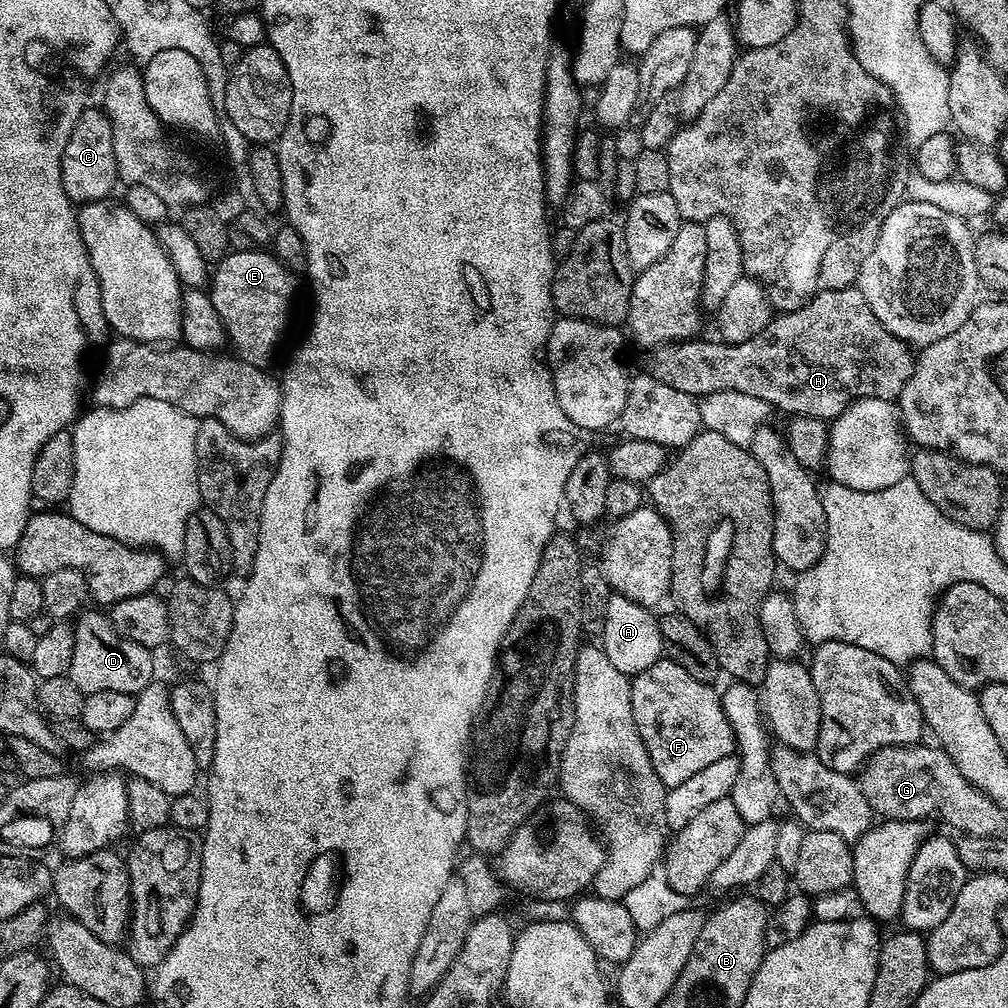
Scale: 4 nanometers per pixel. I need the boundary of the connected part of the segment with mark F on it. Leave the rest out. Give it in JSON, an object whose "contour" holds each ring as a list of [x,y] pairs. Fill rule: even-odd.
{"contour":[[[661,658],[654,666],[631,677],[631,682],[634,722],[646,746],[646,754],[650,754],[650,762],[665,788],[682,786],[682,782],[694,778],[698,770],[706,770],[706,766],[718,762],[718,758],[726,758],[737,751],[734,730],[723,712],[721,693],[715,692],[711,683],[694,678],[694,674],[667,658]]]}

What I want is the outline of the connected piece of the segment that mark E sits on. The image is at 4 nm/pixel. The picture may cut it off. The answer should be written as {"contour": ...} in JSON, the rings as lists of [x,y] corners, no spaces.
{"contour":[[[268,250],[251,252],[229,251],[215,265],[210,276],[210,295],[218,318],[222,318],[224,330],[240,359],[268,366],[280,339],[288,332],[292,320],[292,299],[296,296],[293,273],[281,266]]]}

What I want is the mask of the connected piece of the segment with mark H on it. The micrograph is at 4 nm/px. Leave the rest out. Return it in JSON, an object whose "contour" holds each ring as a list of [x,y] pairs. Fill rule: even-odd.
{"contour":[[[856,286],[820,292],[798,310],[773,315],[762,334],[754,334],[754,338],[741,344],[711,344],[704,339],[660,344],[647,353],[648,361],[643,371],[666,386],[674,386],[674,390],[682,390],[682,394],[699,398],[711,392],[734,390],[762,398],[762,402],[772,405],[773,409],[792,412],[793,417],[813,416],[831,422],[853,402],[867,396],[895,401],[902,394],[902,386],[906,386],[914,367],[913,349],[874,318],[870,302],[862,298]]]}

